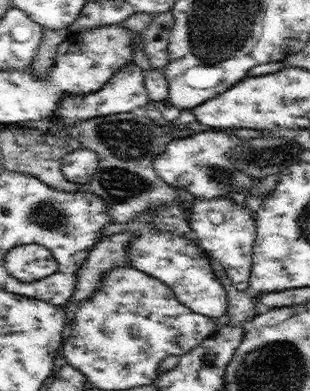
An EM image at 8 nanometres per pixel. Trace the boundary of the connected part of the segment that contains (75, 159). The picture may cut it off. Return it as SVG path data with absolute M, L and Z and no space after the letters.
M77 148L60 160L61 172L71 183L76 185L87 185L93 180L99 157L96 152L88 148Z

